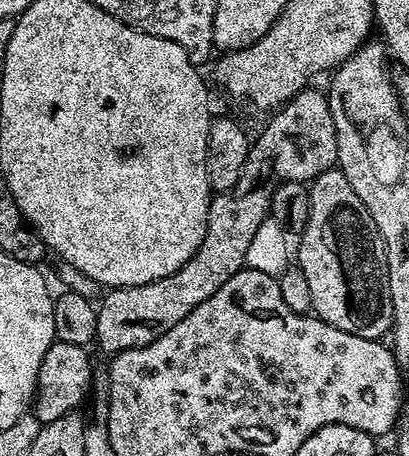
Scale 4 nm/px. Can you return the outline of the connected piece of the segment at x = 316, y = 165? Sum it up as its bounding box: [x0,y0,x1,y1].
[95,88,338,356]

